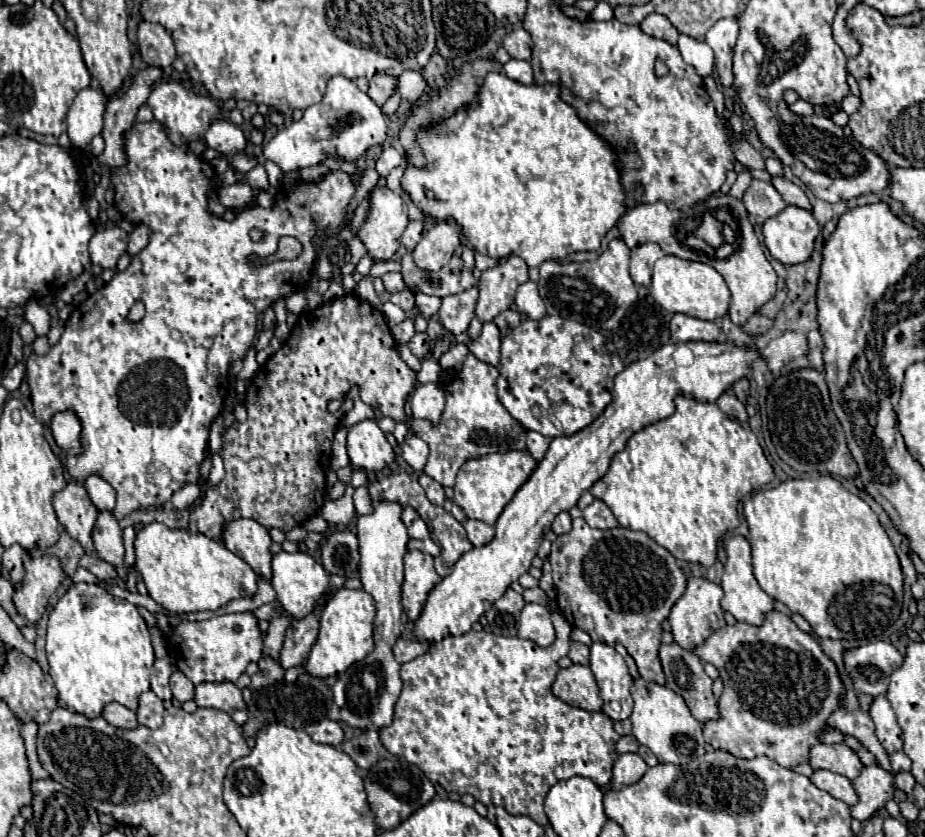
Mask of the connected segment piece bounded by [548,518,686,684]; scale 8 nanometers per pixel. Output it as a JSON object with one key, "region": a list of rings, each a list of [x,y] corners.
{"region":[[[576,518],[572,530],[552,542],[548,560],[556,586],[556,602],[564,618],[584,630],[594,642],[622,644],[636,660],[644,680],[664,684],[666,678],[658,658],[662,622],[686,590],[686,576],[678,568],[676,558],[644,532],[630,528],[596,530],[590,528],[584,518]]]}

